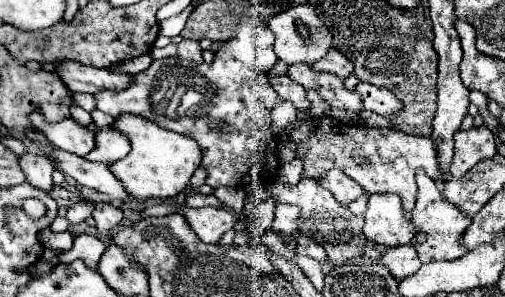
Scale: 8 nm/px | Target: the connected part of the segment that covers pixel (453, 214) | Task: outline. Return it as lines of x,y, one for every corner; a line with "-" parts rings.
420,169
416,173
416,183
418,183
418,201
416,201
416,207
412,211
412,223
422,231
426,233
426,241
422,245
418,245
418,257
422,263
430,263
430,261
452,261
452,259
458,259
462,255
466,255
468,251
464,251
462,247
462,237
466,233
466,229
470,227
470,221
472,217
464,215
462,211
458,211
458,207
450,205
440,189
436,187
436,183

